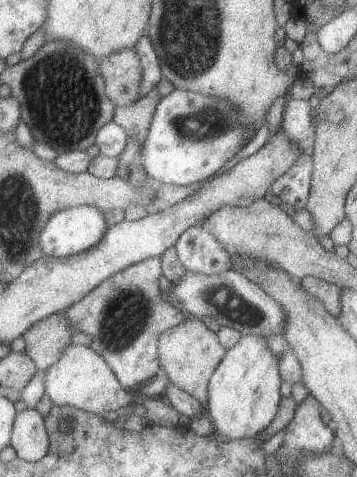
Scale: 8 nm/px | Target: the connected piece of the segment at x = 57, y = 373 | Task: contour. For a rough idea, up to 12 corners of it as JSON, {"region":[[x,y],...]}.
{"region":[[92,344],[70,345],[46,372],[56,405],[104,417],[142,404],[171,428],[179,411],[127,389]]}

